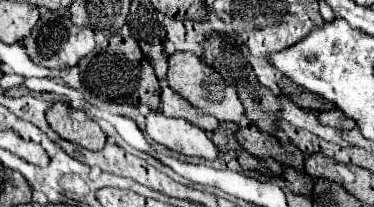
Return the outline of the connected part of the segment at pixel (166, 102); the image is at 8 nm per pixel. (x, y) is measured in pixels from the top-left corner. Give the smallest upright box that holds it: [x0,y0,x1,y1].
[161,82,219,132]

